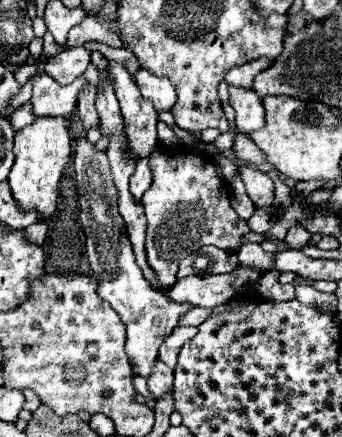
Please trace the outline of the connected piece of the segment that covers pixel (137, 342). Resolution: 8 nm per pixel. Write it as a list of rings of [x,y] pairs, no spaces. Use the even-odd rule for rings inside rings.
[[[78,138],[74,146],[74,180],[78,188],[78,208],[80,208],[80,224],[86,234],[86,252],[92,270],[100,278],[100,294],[110,302],[110,306],[120,314],[122,322],[128,328],[126,354],[136,368],[136,372],[148,378],[156,358],[160,344],[170,336],[172,328],[176,328],[178,320],[192,310],[192,304],[172,304],[158,290],[152,290],[144,280],[142,270],[138,268],[132,252],[132,244],[128,240],[124,220],[118,212],[118,196],[116,184],[112,184],[112,174],[108,168],[106,150],[98,150],[86,138]]]

